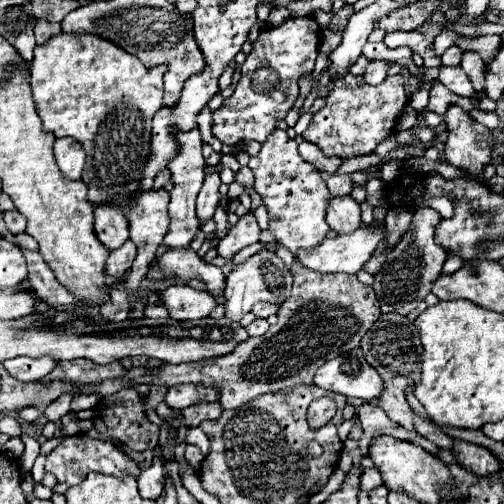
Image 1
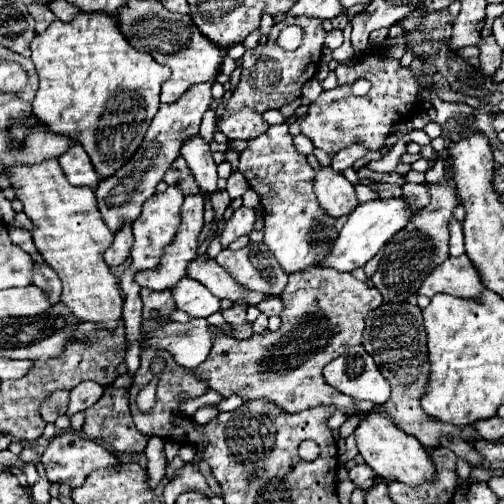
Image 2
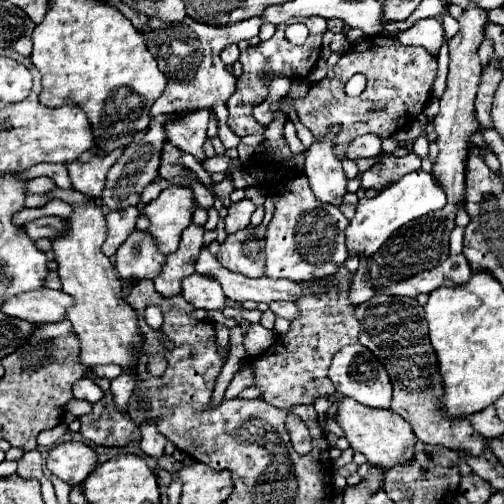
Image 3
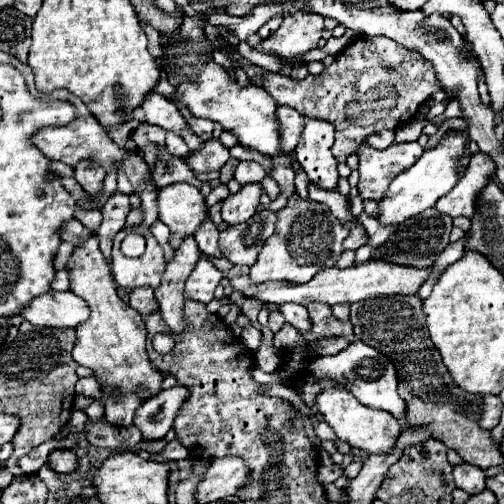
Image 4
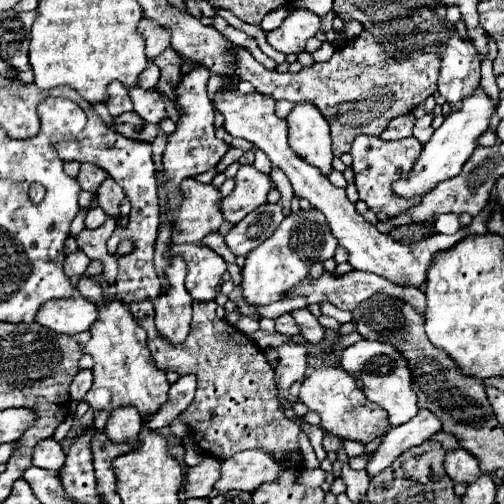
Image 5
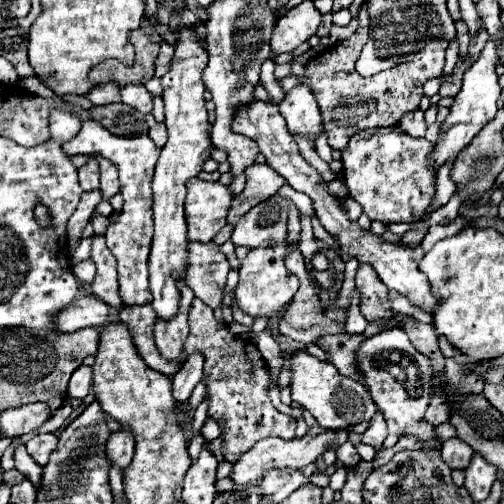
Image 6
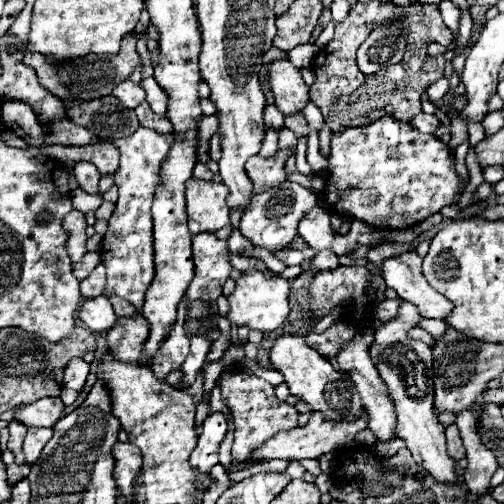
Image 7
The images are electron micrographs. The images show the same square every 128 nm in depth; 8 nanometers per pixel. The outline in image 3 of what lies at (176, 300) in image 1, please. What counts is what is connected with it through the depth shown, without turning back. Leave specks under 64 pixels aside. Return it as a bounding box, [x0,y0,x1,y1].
[182,274,226,310]

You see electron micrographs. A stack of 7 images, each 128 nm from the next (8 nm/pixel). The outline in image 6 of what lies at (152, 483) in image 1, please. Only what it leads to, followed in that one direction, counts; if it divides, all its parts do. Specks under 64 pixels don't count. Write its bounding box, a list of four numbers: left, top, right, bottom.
[172,352,204,402]

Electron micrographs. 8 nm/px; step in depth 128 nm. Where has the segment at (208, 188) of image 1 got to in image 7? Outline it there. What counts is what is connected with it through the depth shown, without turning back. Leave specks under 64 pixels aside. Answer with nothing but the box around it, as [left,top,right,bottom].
[112,80,146,108]

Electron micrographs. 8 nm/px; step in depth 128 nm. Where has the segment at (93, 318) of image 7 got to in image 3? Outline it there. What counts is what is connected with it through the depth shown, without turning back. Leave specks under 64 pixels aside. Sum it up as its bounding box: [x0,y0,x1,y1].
[2,288,74,324]

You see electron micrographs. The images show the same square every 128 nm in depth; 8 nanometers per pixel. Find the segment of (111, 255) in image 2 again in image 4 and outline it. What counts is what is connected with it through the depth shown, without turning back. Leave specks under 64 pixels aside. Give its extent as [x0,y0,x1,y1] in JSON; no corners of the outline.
[96,192,130,260]

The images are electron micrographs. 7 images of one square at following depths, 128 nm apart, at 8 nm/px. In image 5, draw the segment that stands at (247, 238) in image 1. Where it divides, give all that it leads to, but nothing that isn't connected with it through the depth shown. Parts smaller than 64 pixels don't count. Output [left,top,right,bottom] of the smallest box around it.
[222,166,272,224]

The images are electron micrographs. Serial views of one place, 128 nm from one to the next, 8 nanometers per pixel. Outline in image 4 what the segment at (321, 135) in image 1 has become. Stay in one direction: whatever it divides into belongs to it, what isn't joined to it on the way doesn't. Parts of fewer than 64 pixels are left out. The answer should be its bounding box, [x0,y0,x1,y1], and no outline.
[262,36,440,162]

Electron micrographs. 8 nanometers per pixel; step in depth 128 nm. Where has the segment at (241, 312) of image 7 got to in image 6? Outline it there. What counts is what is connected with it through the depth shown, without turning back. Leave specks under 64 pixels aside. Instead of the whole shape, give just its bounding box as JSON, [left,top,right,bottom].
[234,242,298,322]

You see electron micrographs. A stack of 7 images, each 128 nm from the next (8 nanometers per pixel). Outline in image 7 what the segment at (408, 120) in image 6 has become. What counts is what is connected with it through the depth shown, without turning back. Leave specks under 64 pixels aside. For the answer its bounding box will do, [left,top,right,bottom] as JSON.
[412,112,440,134]

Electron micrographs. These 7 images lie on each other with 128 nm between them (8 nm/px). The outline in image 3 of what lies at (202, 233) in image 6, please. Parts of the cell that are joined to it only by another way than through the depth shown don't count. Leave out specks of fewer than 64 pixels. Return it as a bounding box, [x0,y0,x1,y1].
[144,186,194,252]

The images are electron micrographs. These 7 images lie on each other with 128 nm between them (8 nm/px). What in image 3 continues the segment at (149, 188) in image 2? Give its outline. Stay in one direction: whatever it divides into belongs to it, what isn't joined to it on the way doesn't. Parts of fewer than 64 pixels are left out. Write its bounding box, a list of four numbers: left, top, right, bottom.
[102,116,166,210]

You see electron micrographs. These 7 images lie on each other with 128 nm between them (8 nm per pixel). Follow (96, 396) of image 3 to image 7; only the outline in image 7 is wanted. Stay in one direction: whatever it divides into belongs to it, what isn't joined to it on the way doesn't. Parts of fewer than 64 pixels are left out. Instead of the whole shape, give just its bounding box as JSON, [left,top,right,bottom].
[62,358,90,392]

